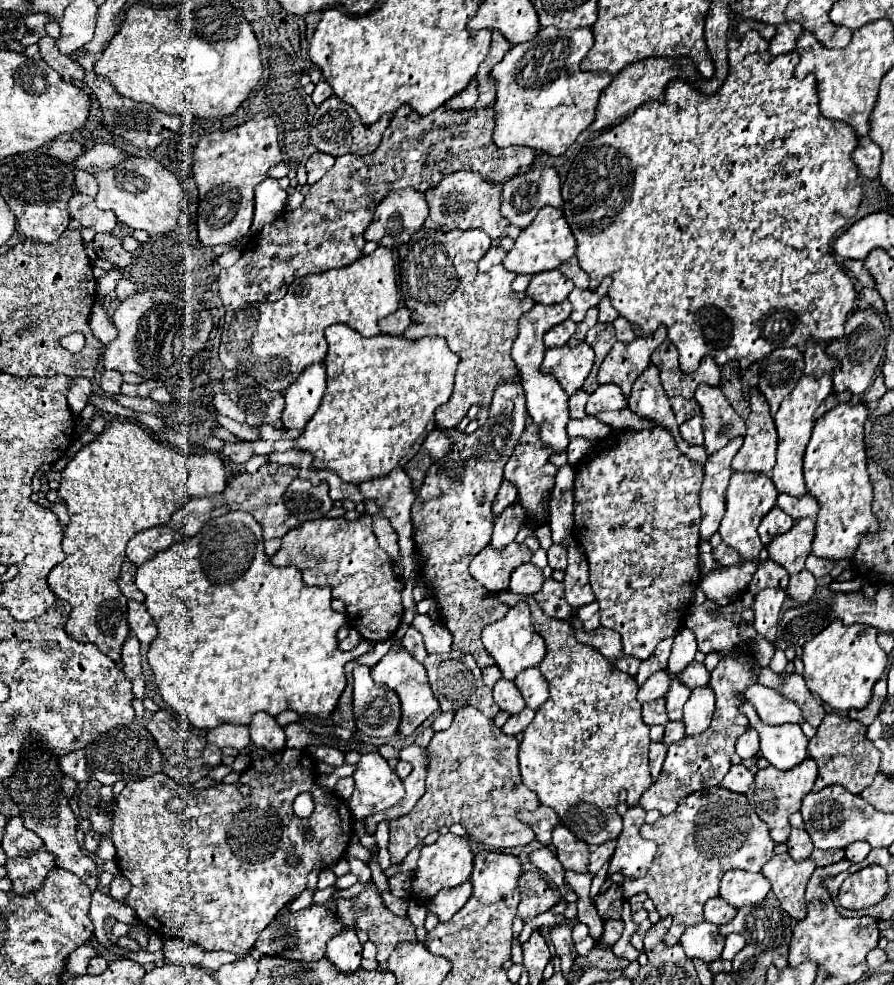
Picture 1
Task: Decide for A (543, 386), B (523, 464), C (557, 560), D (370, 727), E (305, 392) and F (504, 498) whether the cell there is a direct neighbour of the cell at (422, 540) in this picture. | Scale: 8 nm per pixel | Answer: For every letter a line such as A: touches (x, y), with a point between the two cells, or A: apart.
A: touches (525, 400)
B: touches (513, 449)
C: apart
D: apart
E: apart
F: touches (494, 498)

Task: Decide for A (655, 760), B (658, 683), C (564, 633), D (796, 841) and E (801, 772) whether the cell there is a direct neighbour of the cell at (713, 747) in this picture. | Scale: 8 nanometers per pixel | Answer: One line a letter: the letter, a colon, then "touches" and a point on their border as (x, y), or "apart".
A: touches (662, 765)
B: apart
C: touches (643, 793)
D: apart
E: apart

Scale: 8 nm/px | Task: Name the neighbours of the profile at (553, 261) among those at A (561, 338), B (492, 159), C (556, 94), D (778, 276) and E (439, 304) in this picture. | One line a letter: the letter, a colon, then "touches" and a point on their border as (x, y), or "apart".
A: apart
B: apart
C: apart
D: touches (570, 230)
E: touches (507, 269)

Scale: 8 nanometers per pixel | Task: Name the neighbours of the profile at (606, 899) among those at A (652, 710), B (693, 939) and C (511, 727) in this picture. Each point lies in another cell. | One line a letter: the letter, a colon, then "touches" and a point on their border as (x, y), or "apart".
A: apart
B: apart
C: apart

